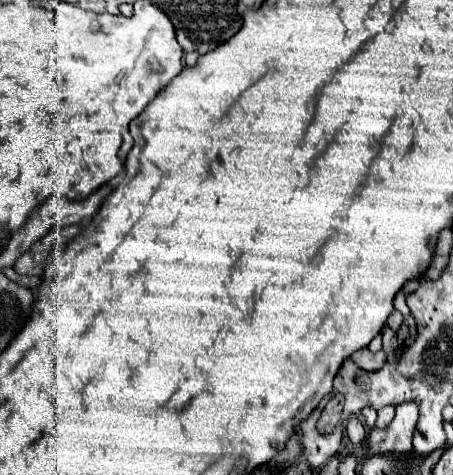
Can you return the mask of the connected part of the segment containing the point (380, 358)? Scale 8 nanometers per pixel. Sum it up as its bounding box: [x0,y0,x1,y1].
[353,349,387,371]

